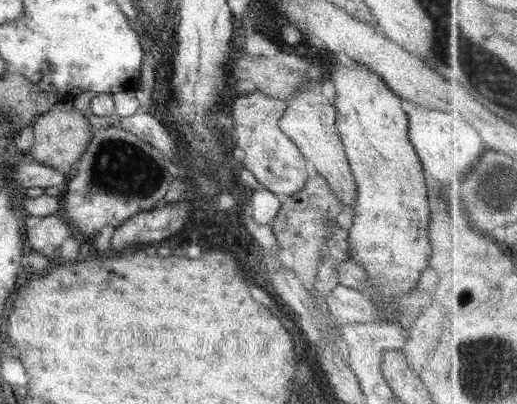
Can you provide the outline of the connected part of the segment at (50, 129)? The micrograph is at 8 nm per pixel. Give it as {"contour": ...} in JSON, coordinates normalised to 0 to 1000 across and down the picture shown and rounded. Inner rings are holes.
{"contour":[[[110,257],[104,267],[64,300],[66,356],[56,381],[81,408],[114,418],[120,408],[143,408],[166,374],[170,351],[180,337],[174,307],[159,275],[143,267],[139,275],[116,272]]]}

